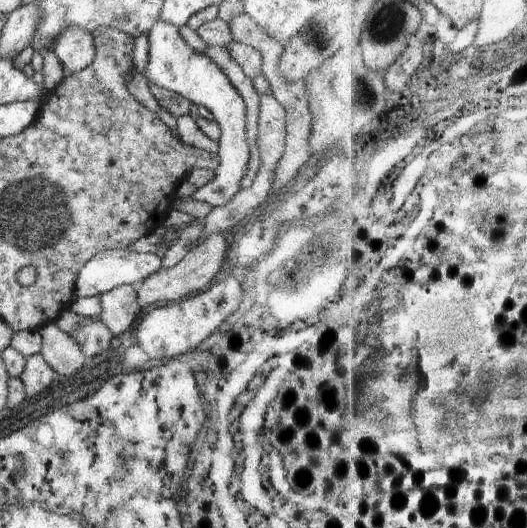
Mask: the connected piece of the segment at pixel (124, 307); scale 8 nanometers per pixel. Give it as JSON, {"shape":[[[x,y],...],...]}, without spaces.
{"shape":[[[121,285],[99,295],[102,313],[97,318],[111,330],[112,335],[122,335],[136,319],[141,307],[138,305],[136,286]]]}

